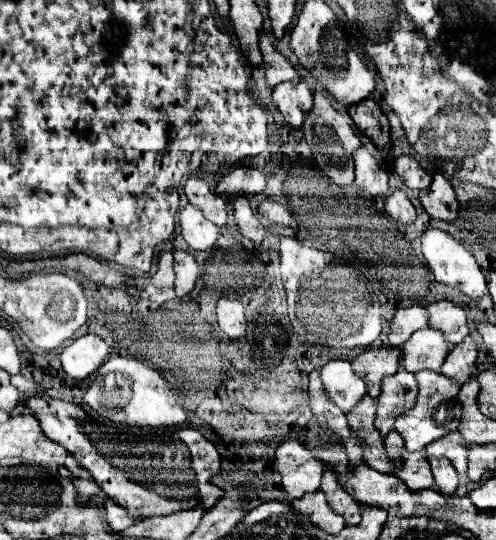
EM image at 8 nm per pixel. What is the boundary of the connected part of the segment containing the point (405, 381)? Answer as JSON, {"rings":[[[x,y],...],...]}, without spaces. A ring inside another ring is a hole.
{"rings":[[[398,369],[394,377],[388,377],[382,383],[382,395],[380,395],[380,405],[376,413],[376,429],[382,435],[390,433],[394,421],[402,413],[414,409],[416,399],[418,399],[416,375],[406,369]]]}

